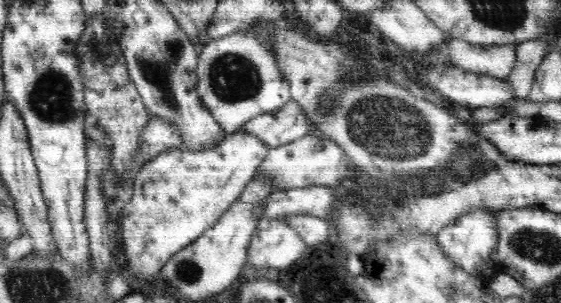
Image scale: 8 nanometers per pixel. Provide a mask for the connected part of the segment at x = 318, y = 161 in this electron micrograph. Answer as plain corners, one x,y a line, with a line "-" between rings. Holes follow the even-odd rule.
309,122
310,133
289,145
268,149
266,158
255,171
256,180
266,180
274,193
290,189
308,189
310,186
330,186
335,189
338,184
347,178
350,170
355,167
347,154
328,137
323,136
316,126
-
316,133
319,135
316,136

